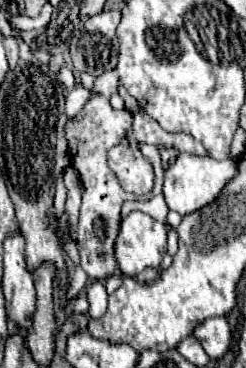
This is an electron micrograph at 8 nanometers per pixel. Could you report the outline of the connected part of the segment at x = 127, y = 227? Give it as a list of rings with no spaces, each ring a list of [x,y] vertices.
[[[132,211],[120,227],[114,243],[116,265],[122,275],[136,277],[146,267],[160,267],[166,253],[166,225],[142,211]]]

